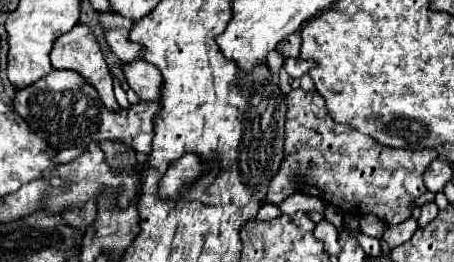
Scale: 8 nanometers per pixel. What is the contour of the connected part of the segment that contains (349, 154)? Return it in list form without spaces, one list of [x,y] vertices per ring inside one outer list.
[[[292,89],[286,97],[286,143],[284,161],[278,175],[268,185],[268,203],[278,205],[292,191],[302,191],[324,199],[340,211],[358,215],[376,215],[386,227],[398,225],[410,217],[414,201],[426,193],[424,173],[438,157],[434,149],[406,151],[386,147],[370,135],[352,127],[334,123],[324,107],[324,99],[312,91]]]

